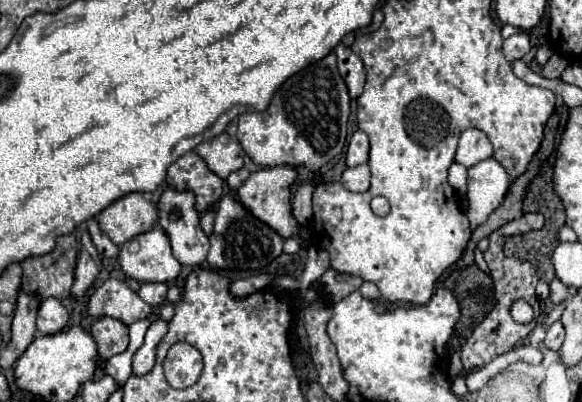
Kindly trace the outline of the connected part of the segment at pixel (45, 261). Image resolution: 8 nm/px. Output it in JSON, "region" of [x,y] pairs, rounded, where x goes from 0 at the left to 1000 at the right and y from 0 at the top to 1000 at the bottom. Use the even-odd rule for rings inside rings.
{"region":[[[124,580],[103,585],[96,614],[82,634],[48,639],[38,659],[38,724],[62,724],[69,744],[113,744],[127,699],[134,604]]]}

